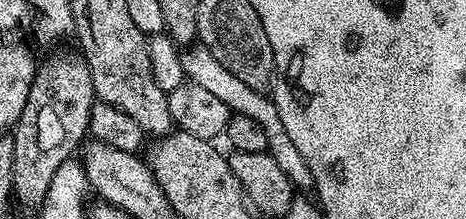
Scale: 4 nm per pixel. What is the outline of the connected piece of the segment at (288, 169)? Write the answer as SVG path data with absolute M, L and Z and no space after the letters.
M200 44L190 45L181 55L181 63L186 79L190 83L207 88L212 95L227 104L227 108L233 114L251 116L251 120L263 124L263 132L267 136L267 153L275 160L275 164L279 164L279 168L283 168L283 176L287 176L287 180L294 188L301 192L309 192L314 189L311 168L307 168L307 160L303 160L303 156L299 153L299 148L295 148L295 143L291 140L287 128L283 128L283 119L279 116L279 108L275 108L272 97L265 90L256 90L251 88L251 84L243 84L243 80L239 80L239 76L227 72L227 68L223 68L223 64L219 64L219 60L215 60L213 53L206 46Z

